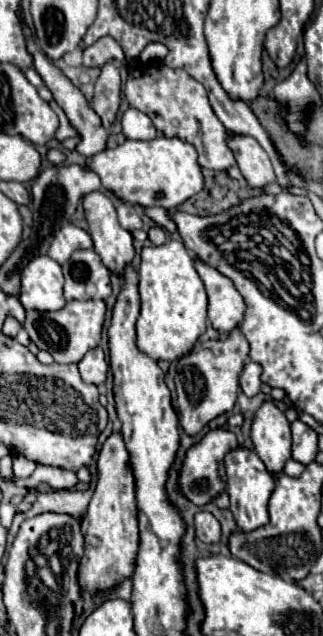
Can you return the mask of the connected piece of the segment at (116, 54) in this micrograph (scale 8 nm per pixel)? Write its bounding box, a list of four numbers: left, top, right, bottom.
[82,36,124,68]

